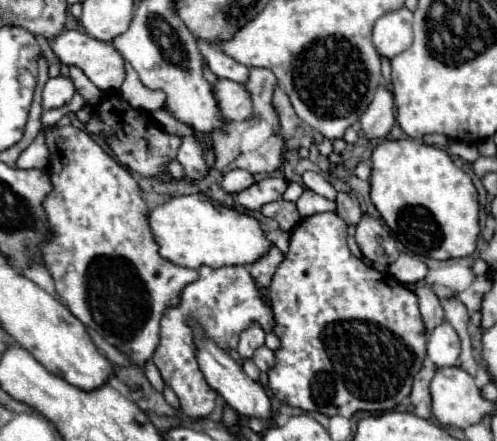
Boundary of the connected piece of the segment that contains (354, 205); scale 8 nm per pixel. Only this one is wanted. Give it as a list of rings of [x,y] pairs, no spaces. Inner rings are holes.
[[[345,192],[337,193],[335,212],[350,226],[356,226],[362,216],[356,197]]]

